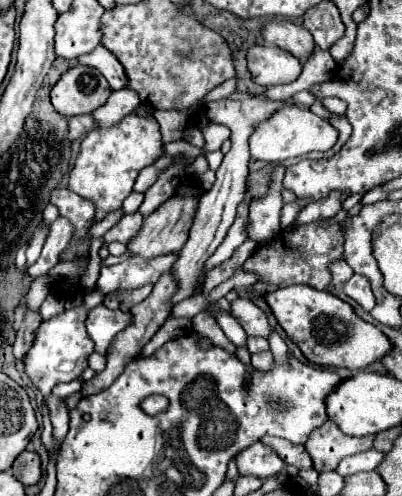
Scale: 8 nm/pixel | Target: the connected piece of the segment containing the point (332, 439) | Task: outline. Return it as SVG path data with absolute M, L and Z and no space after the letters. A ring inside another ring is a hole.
M326 421L310 433L304 447L312 459L312 467L318 473L326 473L334 471L344 457L372 449L372 443L374 435L350 437L340 433L340 429L332 421Z

